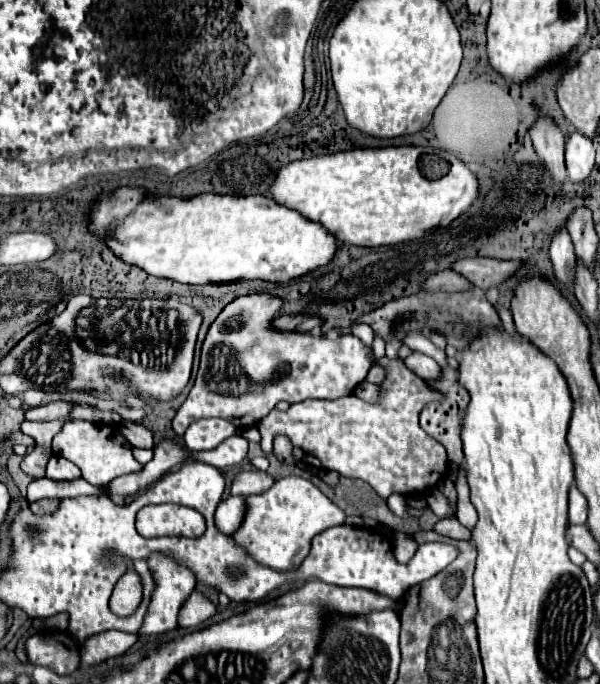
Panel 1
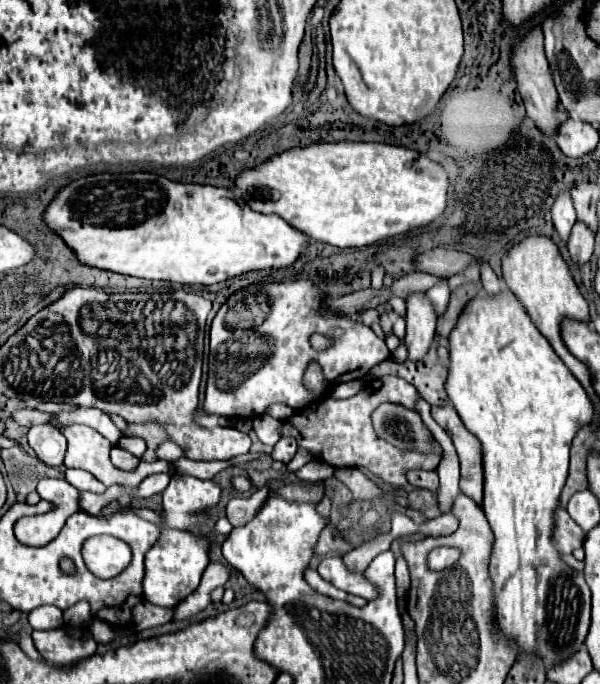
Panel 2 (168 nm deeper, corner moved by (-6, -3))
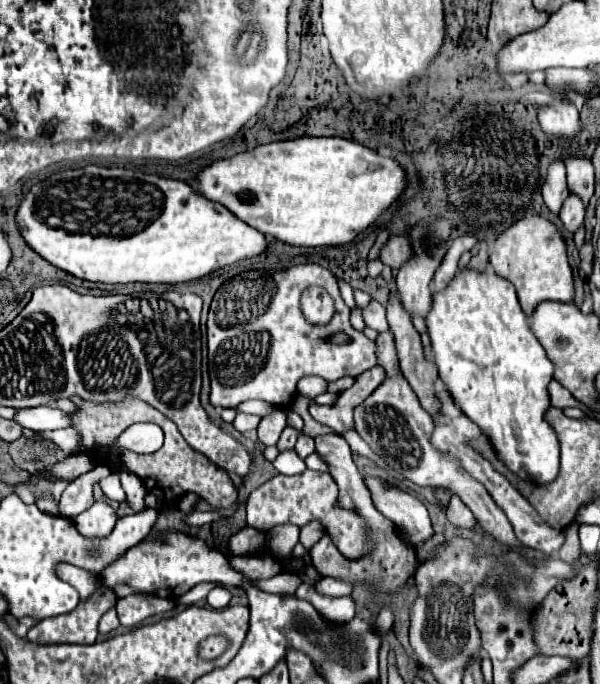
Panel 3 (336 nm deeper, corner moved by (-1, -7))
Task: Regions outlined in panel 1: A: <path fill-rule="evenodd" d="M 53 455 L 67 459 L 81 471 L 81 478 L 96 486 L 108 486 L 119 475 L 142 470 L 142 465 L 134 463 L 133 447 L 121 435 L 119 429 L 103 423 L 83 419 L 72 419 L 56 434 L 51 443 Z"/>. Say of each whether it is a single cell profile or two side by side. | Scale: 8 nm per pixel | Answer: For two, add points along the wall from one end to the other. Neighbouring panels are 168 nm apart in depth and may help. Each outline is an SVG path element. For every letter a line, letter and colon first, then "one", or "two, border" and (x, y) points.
A: one

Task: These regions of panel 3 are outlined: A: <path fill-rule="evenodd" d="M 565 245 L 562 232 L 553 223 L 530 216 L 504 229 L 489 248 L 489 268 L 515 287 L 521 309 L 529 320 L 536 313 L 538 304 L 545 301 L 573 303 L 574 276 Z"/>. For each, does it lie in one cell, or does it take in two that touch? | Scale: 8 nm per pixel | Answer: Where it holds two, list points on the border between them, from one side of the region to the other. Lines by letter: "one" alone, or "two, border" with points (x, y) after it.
A: one

